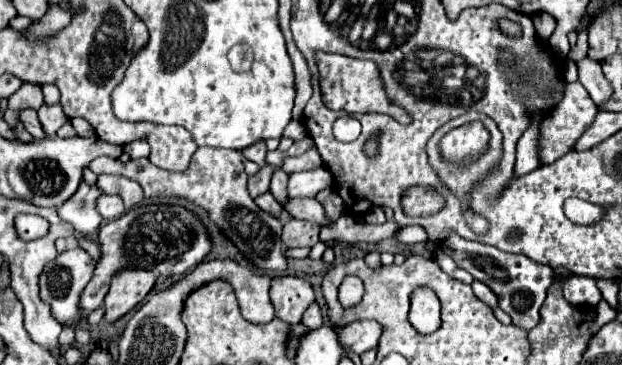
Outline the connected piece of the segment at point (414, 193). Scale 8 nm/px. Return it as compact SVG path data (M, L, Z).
M411 186L401 198L407 216L433 216L445 208L445 196L433 186Z

